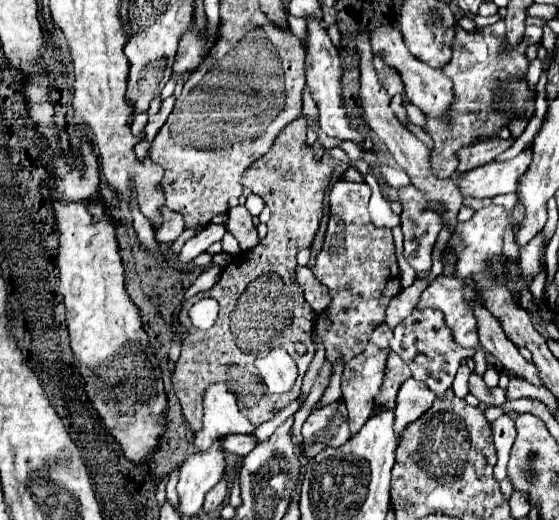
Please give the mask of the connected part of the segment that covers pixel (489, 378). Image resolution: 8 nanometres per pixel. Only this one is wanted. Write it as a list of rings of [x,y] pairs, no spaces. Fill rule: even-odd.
[[[487,364],[487,370],[485,370],[485,374],[483,374],[483,382],[485,382],[485,386],[487,388],[495,388],[497,384],[499,384],[499,370],[493,366],[493,364]]]

